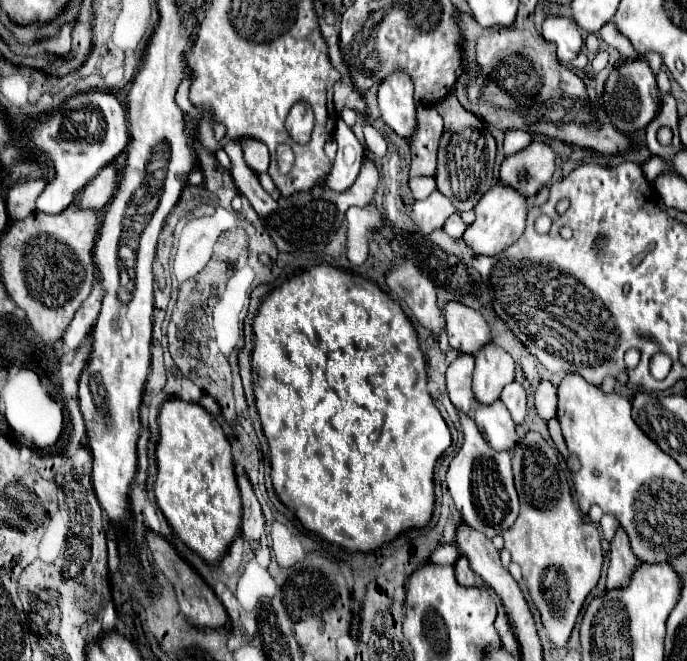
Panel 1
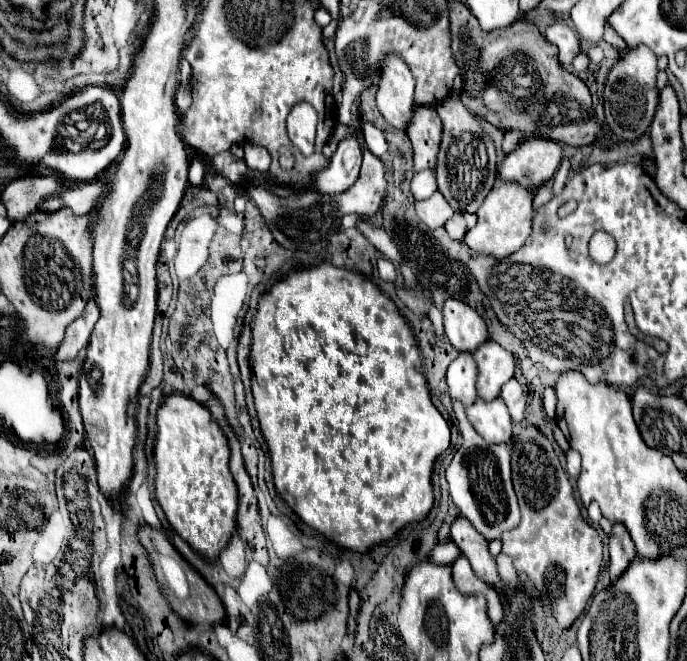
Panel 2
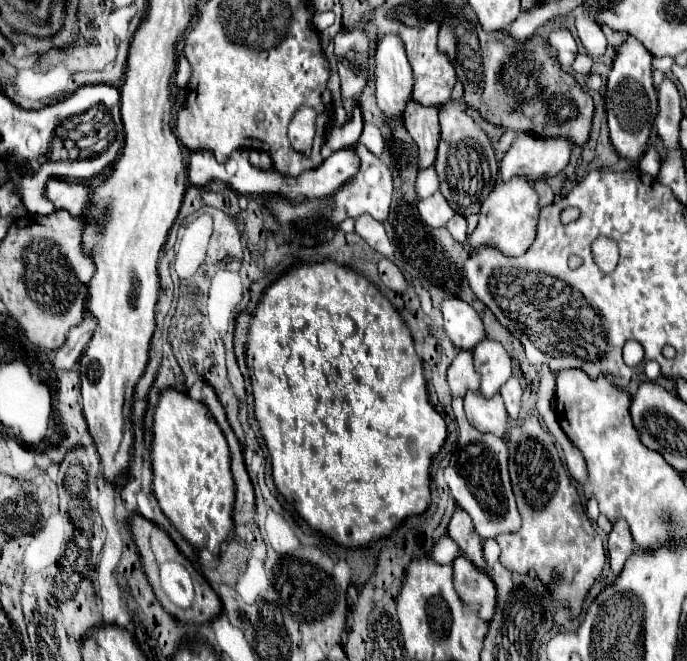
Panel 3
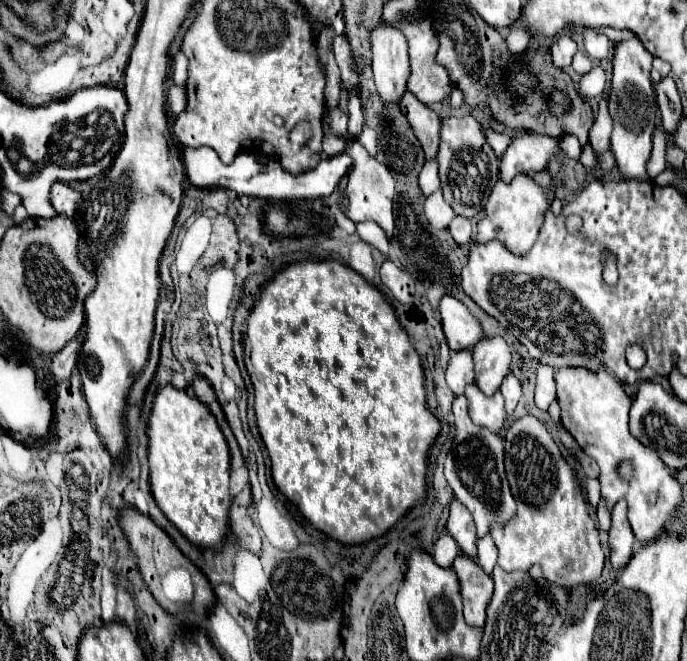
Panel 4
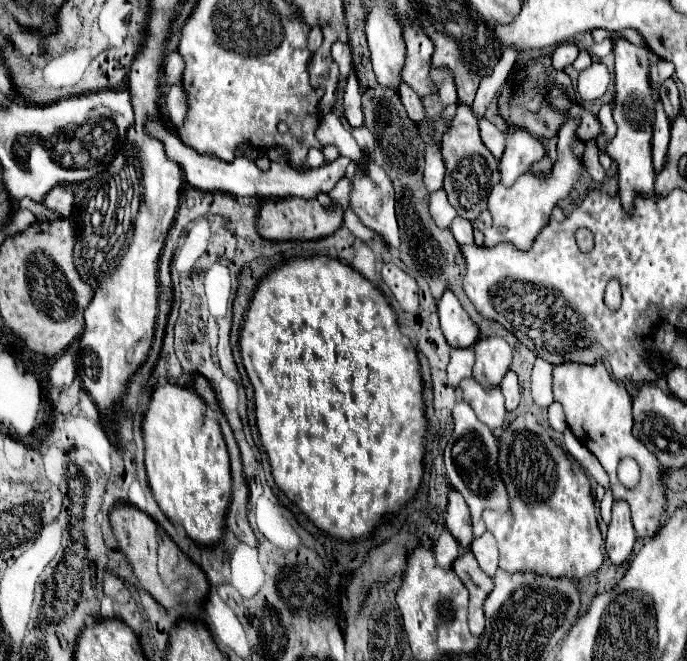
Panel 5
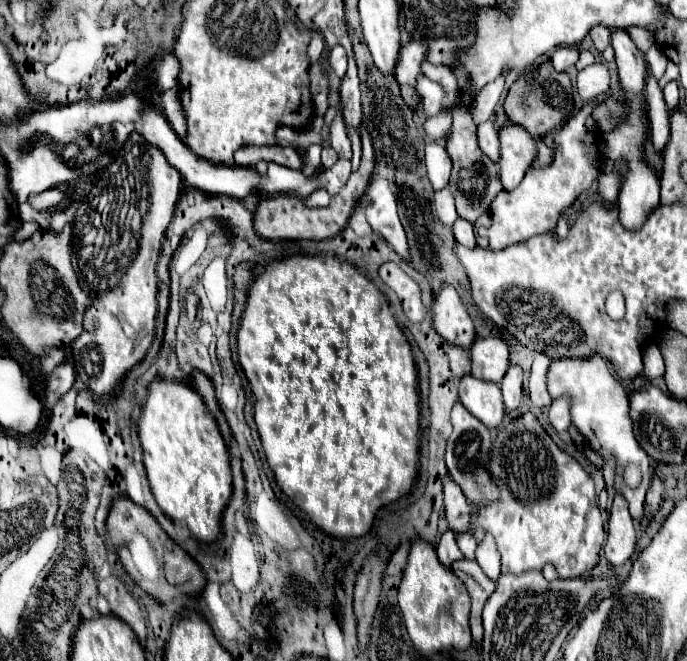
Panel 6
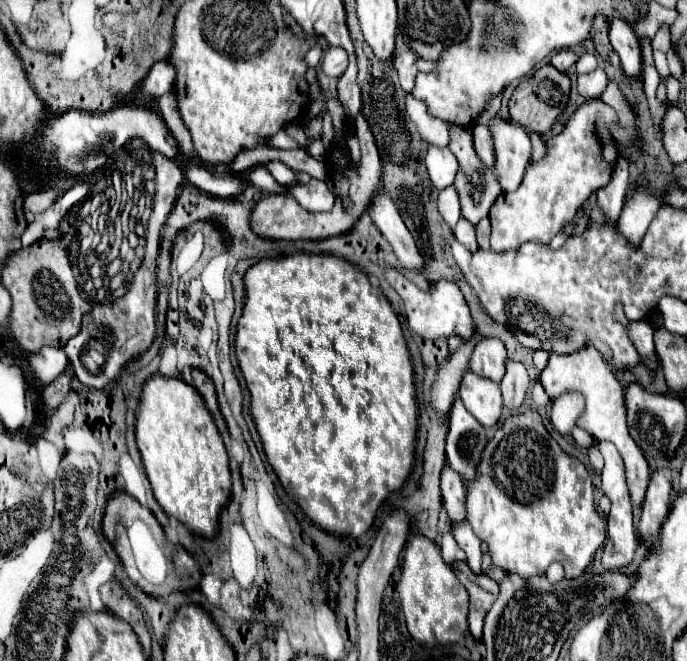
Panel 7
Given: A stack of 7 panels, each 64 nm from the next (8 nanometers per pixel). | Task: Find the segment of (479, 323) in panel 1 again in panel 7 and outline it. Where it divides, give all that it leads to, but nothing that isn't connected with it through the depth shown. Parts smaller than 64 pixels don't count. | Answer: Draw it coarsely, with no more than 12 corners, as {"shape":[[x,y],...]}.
{"shape":[[398,268],[384,278],[404,300],[408,326],[424,338],[474,334],[456,284],[422,292]]}

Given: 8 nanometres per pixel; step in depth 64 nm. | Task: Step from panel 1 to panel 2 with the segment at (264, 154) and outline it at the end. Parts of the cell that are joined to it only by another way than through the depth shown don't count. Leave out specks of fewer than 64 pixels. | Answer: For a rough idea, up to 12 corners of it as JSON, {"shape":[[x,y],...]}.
{"shape":[[246,142],[244,160],[260,174],[268,172],[270,154],[264,146]]}

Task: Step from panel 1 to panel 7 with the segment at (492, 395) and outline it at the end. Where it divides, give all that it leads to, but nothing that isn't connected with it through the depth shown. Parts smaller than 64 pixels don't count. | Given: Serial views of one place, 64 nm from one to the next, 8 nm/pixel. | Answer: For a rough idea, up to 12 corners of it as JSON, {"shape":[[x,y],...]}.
{"shape":[[482,338],[470,356],[470,370],[500,382],[506,348]]}

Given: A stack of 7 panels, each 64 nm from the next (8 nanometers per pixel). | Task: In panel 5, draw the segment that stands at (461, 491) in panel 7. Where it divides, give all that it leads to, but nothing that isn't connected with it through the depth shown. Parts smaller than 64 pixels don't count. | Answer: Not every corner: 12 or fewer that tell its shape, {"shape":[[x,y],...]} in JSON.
{"shape":[[448,492],[446,528],[462,548],[474,540],[468,504]]}

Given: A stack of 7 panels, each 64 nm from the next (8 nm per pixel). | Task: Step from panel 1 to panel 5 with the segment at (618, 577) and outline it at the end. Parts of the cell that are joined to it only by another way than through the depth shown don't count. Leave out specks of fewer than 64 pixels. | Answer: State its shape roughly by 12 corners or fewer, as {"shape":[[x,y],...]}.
{"shape":[[612,506],[606,552],[612,564],[624,564],[636,534],[630,508]]}

